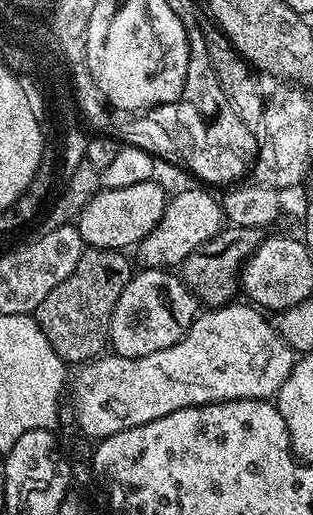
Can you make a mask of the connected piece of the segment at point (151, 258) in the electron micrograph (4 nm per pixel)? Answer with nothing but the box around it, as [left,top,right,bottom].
[136,187,224,269]

